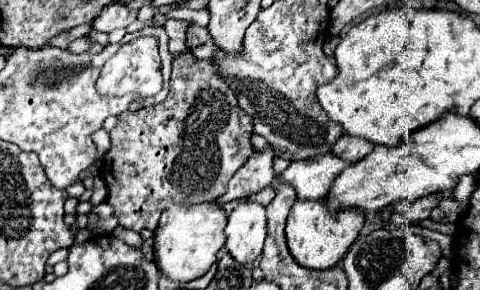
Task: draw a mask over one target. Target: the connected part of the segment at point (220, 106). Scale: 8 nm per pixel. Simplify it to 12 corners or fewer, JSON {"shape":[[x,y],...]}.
{"shape":[[173,58],[167,98],[123,112],[101,160],[119,224],[213,202],[253,118],[213,60]]}

